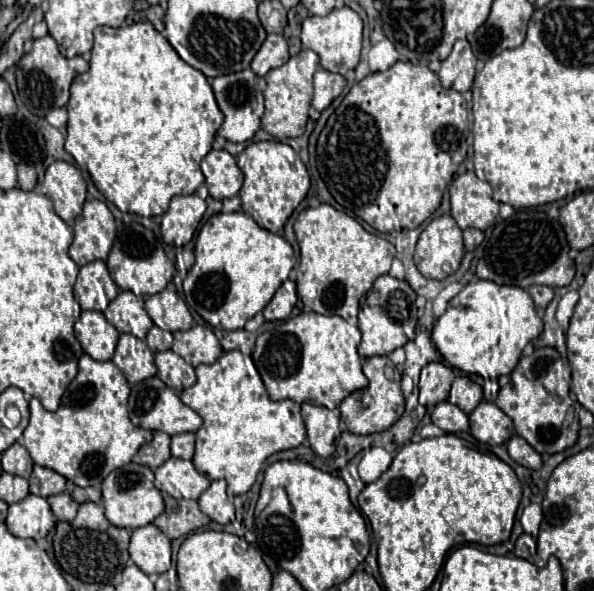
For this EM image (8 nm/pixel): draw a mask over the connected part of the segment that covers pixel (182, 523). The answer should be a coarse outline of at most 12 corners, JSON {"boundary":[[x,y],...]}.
{"boundary":[[164,495],[166,509],[154,521],[168,539],[184,537],[204,525],[194,499]]}

